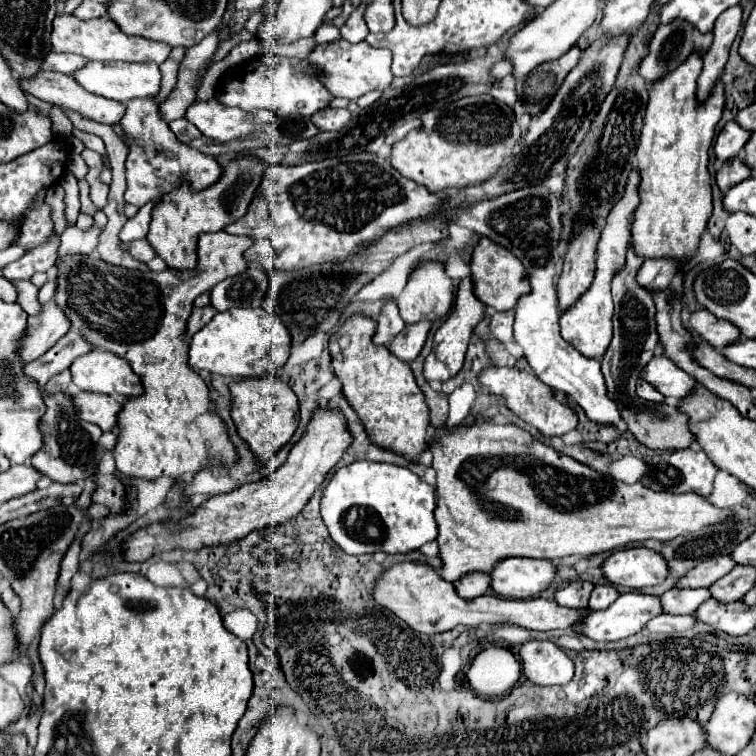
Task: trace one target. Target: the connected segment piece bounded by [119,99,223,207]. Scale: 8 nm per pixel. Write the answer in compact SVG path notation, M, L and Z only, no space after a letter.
M131 99L119 125L129 143L129 155L125 161L127 203L137 207L143 207L145 203L157 205L163 195L177 189L181 183L191 183L191 189L205 189L219 181L223 171L221 163L215 157L207 157L201 151L179 143L169 125L159 119L159 107L153 99Z

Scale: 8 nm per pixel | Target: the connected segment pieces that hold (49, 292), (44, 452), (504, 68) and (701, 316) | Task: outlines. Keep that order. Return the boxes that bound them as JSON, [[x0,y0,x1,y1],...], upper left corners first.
[[39,273,57,303],[31,387,103,483],[491,59,513,79],[689,309,741,352]]

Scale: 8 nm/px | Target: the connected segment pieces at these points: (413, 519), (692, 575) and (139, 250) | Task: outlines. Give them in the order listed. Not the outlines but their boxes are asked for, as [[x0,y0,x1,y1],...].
[[321,461,437,555],[675,555,735,589],[119,239,155,263]]

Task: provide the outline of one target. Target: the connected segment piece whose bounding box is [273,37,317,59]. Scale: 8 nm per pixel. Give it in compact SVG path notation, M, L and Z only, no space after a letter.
M313 37L311 39L301 39L301 41L295 41L291 45L279 45L279 47L275 47L273 53L277 53L279 57L297 57L297 59L301 59L309 53L313 43L317 43Z

